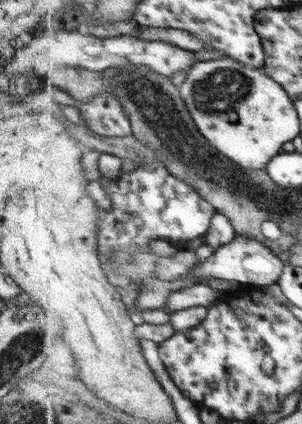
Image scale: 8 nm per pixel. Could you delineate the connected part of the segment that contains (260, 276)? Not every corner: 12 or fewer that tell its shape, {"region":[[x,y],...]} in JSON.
{"region":[[236,234],[190,271],[244,285],[277,283],[283,259]]}

